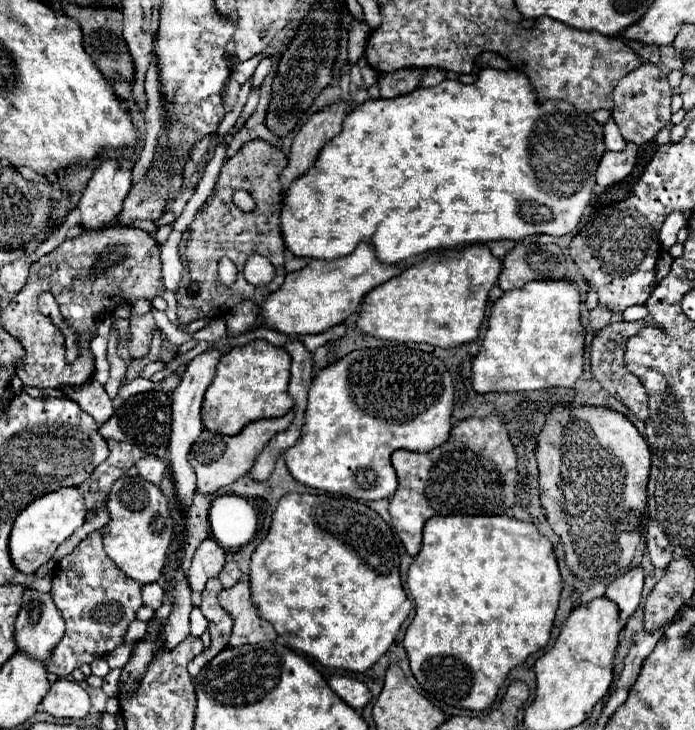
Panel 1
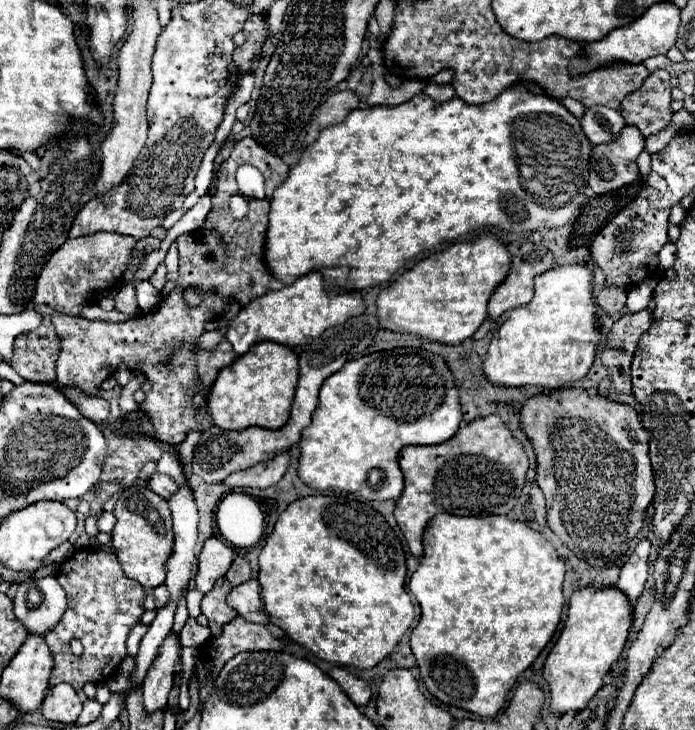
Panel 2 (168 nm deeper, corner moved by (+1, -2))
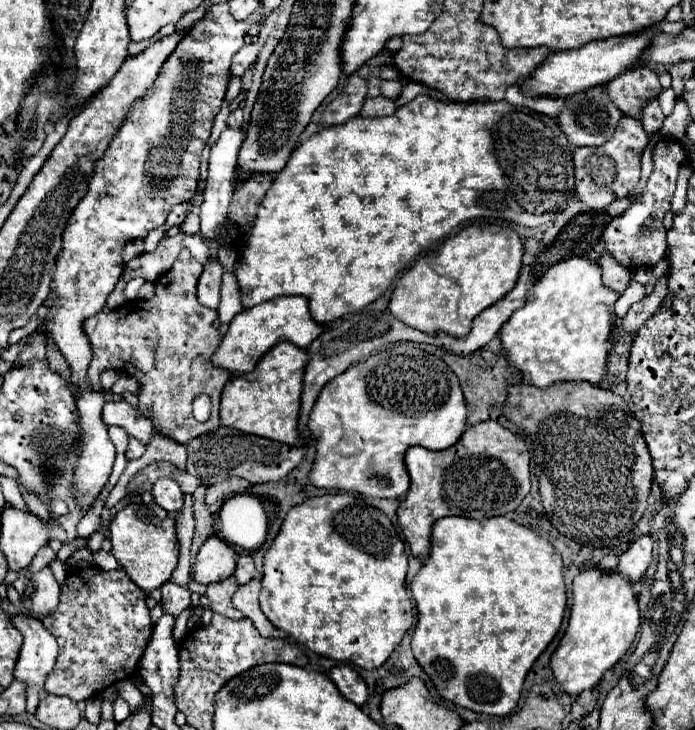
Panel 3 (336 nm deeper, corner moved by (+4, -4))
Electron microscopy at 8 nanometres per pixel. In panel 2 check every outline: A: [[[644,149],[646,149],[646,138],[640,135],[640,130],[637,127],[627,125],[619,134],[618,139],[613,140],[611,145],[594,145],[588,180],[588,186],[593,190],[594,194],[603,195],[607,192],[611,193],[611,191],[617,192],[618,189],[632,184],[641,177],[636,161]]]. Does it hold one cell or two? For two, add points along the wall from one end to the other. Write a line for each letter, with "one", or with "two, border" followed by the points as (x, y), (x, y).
A: one

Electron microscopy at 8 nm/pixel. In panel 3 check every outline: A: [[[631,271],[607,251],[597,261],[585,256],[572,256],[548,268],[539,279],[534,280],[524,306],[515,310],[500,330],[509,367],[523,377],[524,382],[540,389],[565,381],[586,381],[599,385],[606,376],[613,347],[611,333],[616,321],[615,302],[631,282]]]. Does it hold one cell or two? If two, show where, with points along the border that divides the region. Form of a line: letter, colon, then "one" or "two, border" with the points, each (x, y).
A: two, border (597, 260), (601, 268), (603, 282), (619, 294)

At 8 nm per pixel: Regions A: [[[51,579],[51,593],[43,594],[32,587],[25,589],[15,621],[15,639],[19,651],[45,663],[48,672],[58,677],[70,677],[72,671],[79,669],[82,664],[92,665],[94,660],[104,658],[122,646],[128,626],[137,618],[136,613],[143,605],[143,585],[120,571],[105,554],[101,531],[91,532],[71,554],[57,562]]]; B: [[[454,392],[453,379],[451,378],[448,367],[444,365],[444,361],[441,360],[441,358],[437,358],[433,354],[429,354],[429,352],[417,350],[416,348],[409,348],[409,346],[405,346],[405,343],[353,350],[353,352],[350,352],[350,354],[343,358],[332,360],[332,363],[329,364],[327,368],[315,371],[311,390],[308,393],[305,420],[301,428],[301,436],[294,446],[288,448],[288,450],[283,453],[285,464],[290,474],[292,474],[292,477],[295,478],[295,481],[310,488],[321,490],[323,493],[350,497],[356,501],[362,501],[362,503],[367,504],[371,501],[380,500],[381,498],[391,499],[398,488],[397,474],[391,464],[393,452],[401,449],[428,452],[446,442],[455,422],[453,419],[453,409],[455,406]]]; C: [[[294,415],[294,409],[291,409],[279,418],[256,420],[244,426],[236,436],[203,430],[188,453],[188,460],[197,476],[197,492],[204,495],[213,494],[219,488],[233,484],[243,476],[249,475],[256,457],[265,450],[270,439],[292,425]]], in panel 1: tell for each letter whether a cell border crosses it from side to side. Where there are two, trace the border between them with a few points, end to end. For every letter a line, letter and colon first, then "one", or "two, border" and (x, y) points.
A: two, border (51, 593), (51, 598), (64, 620), (64, 633), (50, 651), (45, 662)
B: one
C: one

